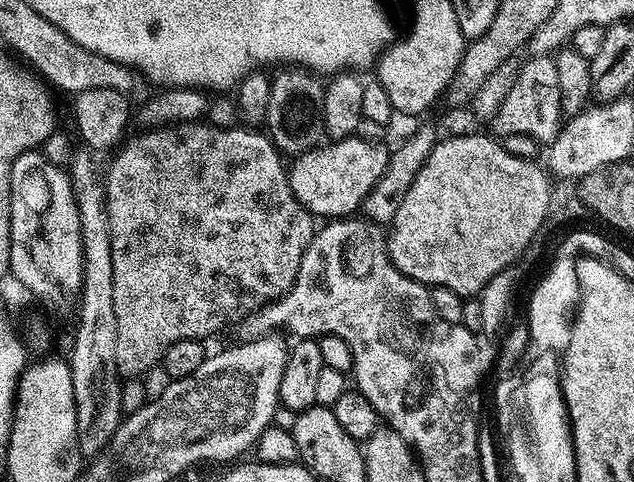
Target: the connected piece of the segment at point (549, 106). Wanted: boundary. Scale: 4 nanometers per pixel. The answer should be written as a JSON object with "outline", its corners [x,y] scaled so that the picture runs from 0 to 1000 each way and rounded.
{"outline":[[[864,114],[834,120],[834,131],[806,166],[795,207],[779,237],[782,263],[790,282],[830,278],[839,282],[847,299],[863,301],[877,290],[886,261],[882,185],[875,127]]]}

